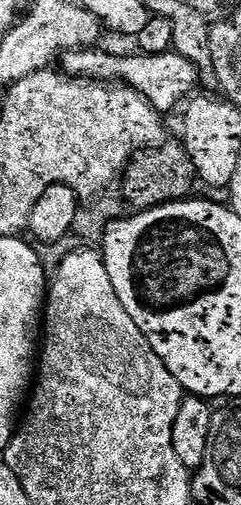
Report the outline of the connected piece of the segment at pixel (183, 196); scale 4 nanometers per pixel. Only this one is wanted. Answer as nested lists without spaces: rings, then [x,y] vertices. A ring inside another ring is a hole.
[[[166,140],[150,150],[138,150],[125,165],[119,187],[121,186],[122,196],[133,205],[132,209],[140,212],[156,206],[166,206],[168,202],[186,201],[194,193],[193,185],[198,185],[198,182],[195,164],[191,164],[191,156],[184,141]]]

